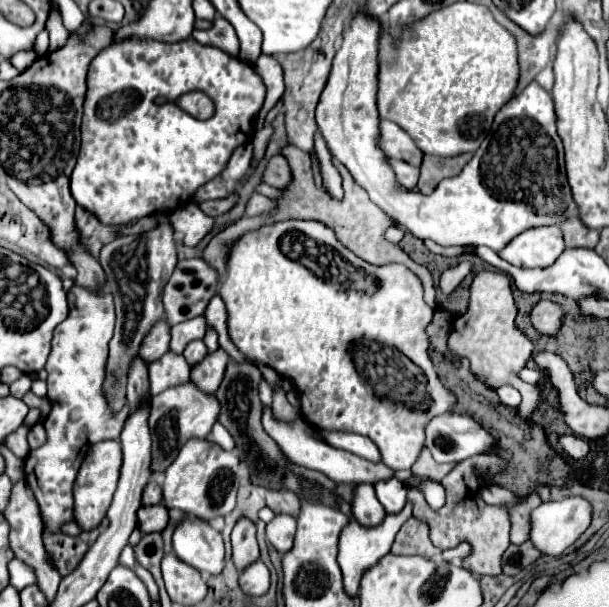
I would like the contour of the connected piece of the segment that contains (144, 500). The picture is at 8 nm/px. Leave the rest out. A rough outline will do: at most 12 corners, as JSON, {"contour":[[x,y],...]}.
{"contour":[[155,480],[143,490],[141,504],[161,504],[161,486]]}

